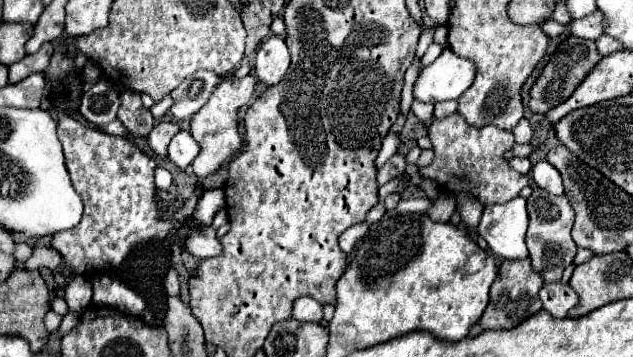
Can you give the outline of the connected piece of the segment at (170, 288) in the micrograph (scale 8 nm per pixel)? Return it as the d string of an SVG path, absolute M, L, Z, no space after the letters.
M170 269L170 271L166 273L164 287L166 287L166 293L168 293L168 295L178 295L180 285L178 285L178 275L176 275L176 271L174 271L174 269Z

